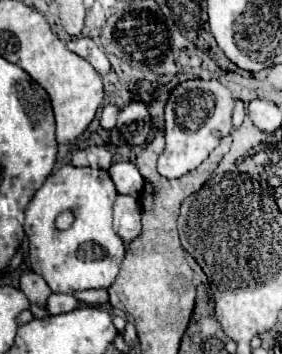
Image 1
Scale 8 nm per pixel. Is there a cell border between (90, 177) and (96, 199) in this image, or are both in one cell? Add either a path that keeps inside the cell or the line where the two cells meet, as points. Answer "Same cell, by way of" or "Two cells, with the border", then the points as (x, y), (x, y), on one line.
Same cell, by way of (95, 188)

